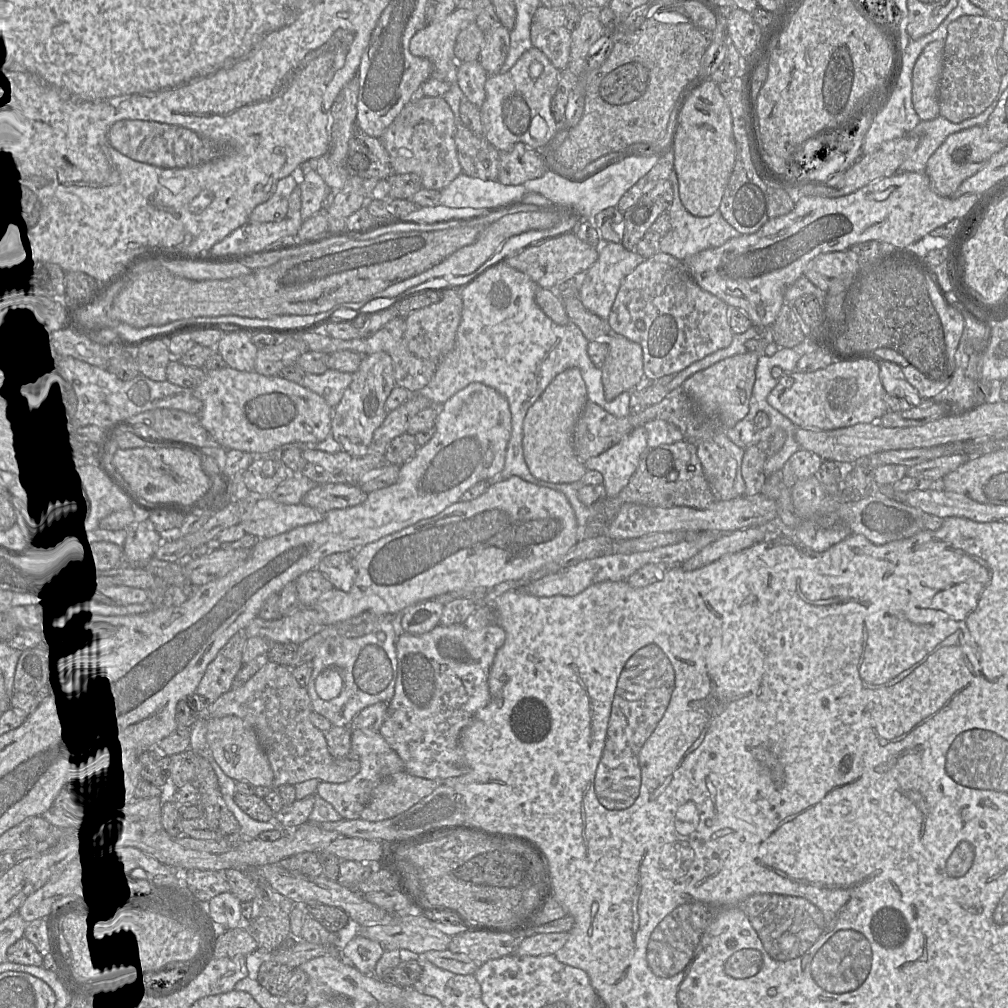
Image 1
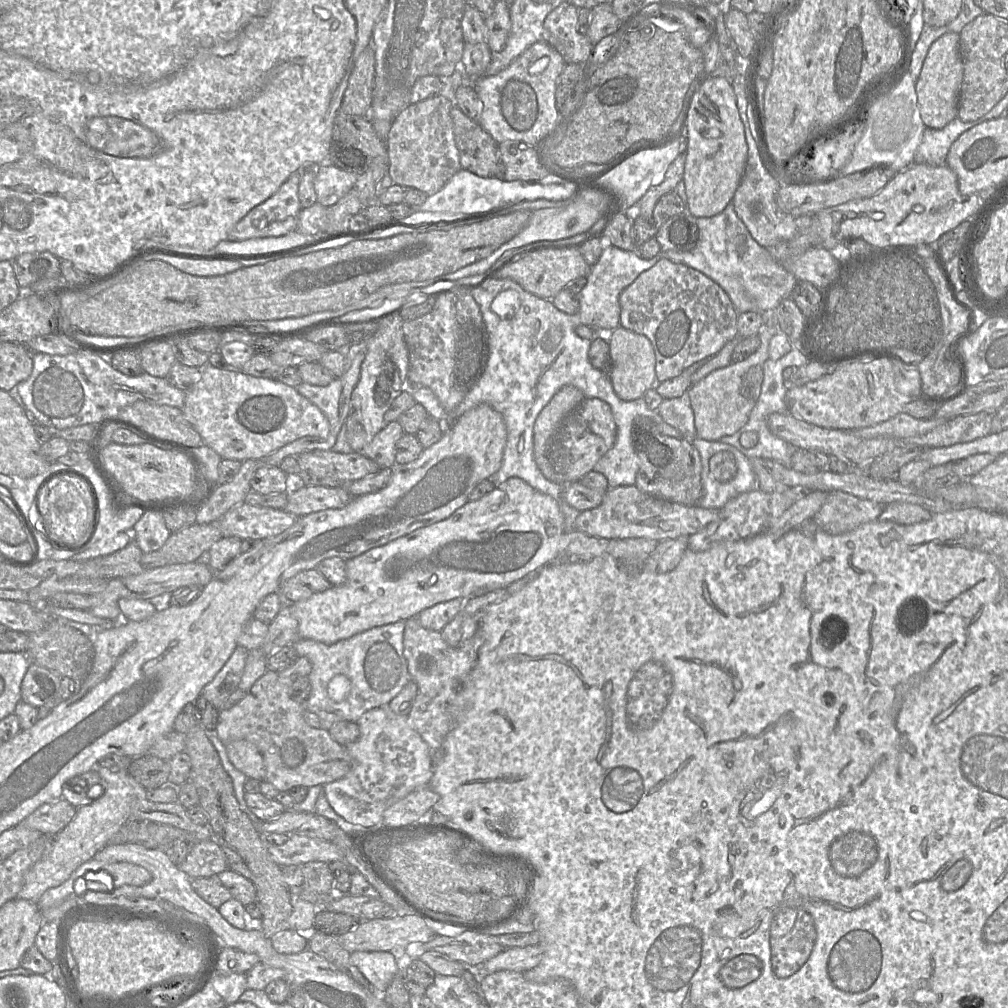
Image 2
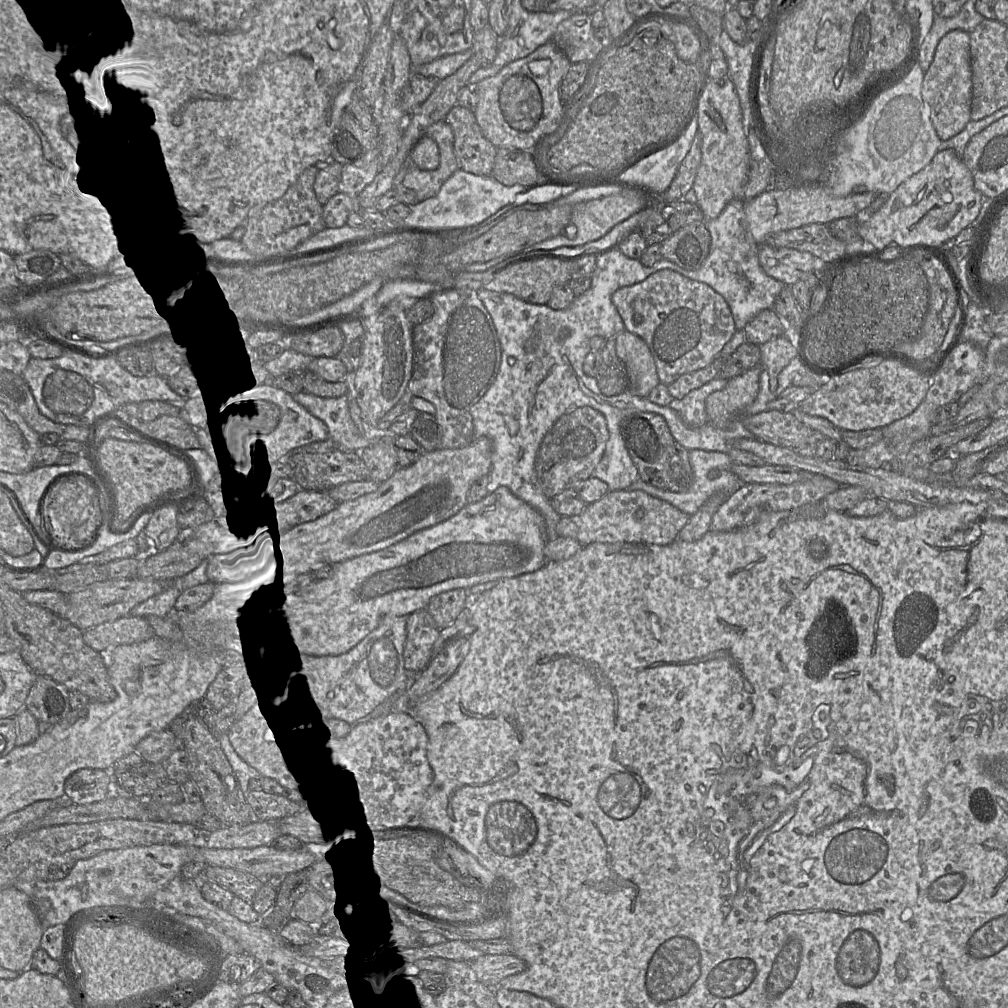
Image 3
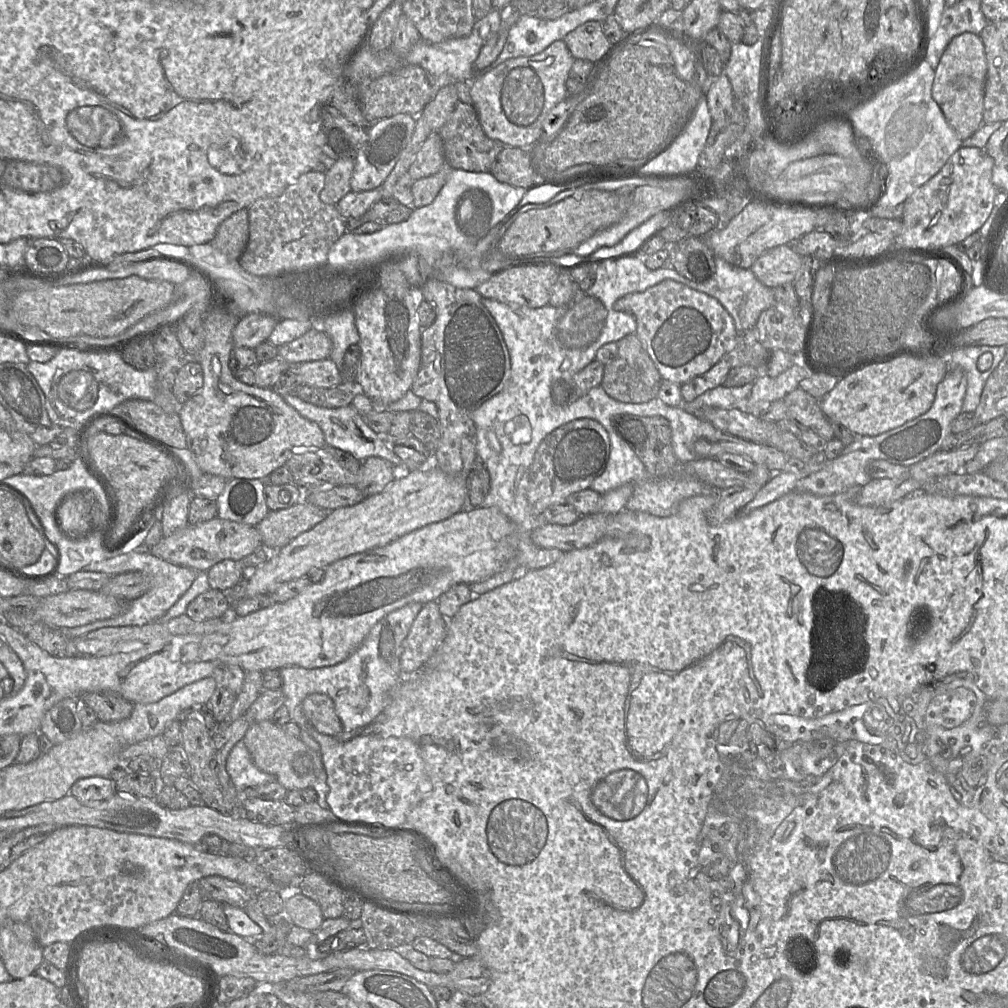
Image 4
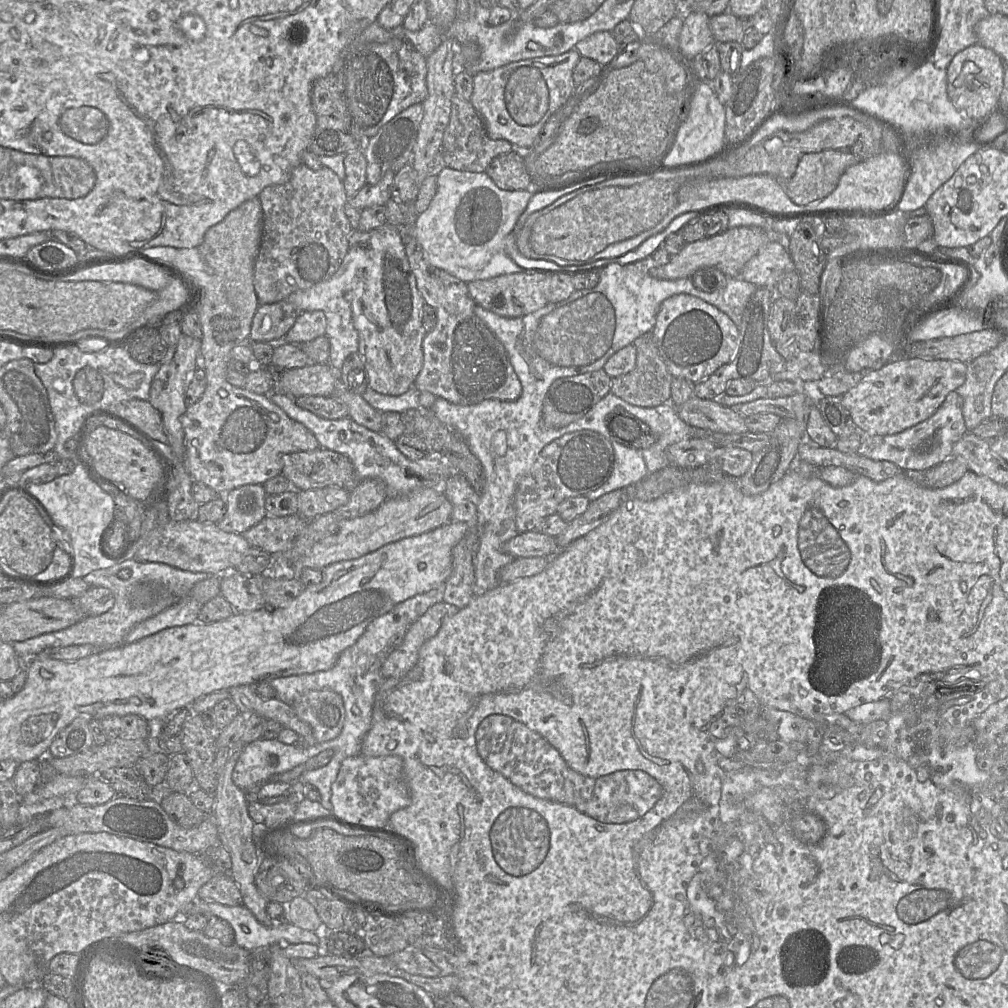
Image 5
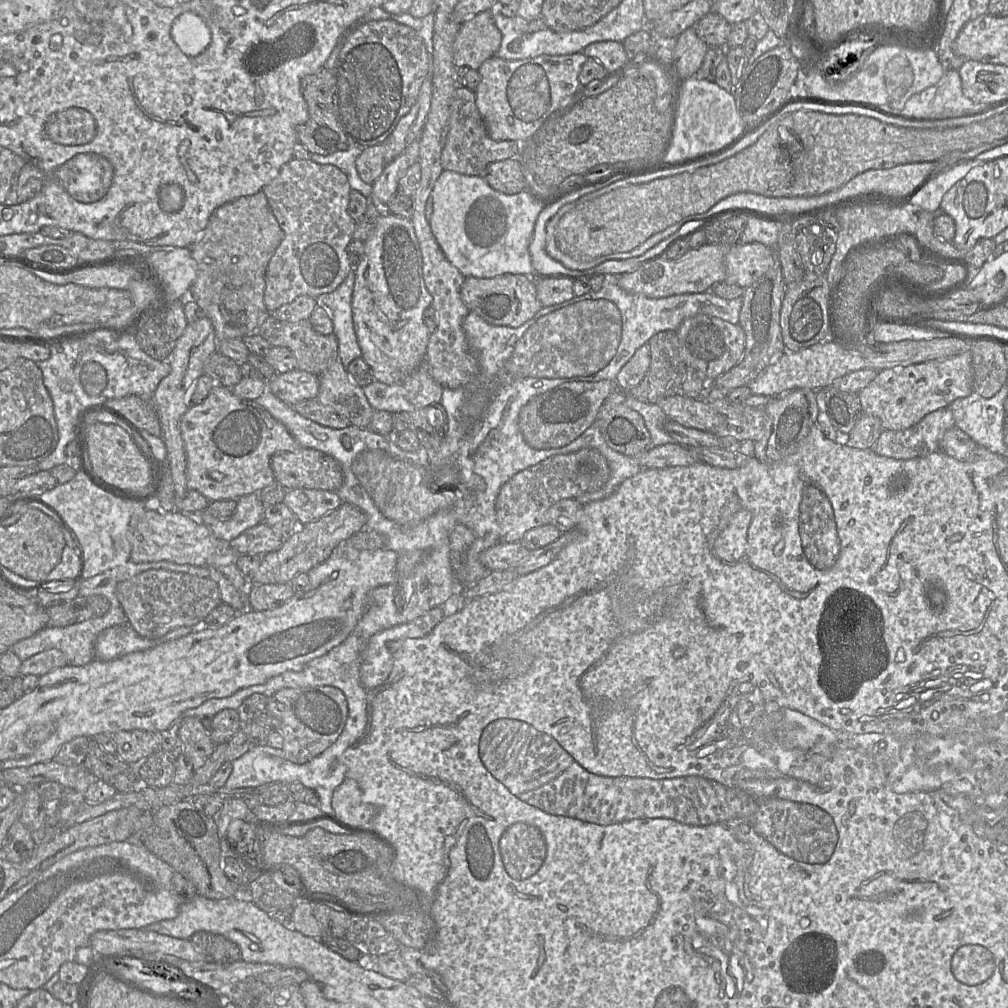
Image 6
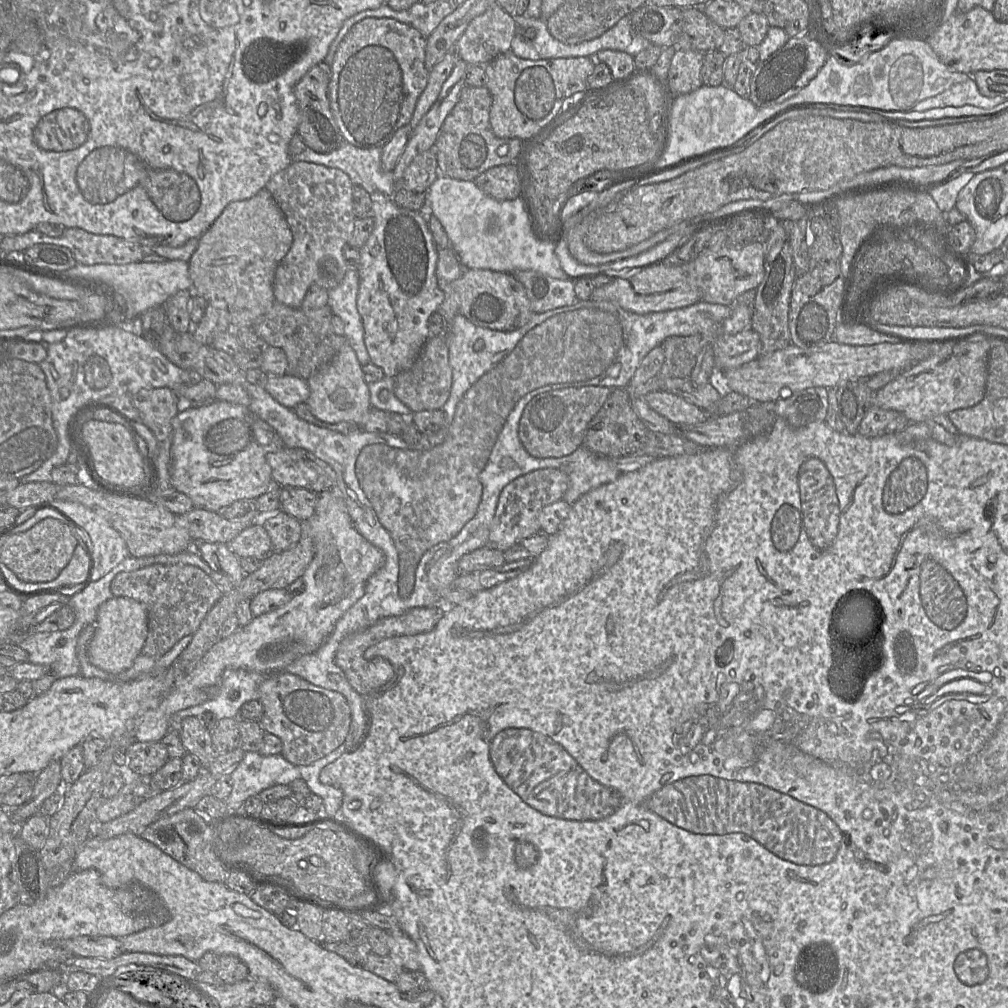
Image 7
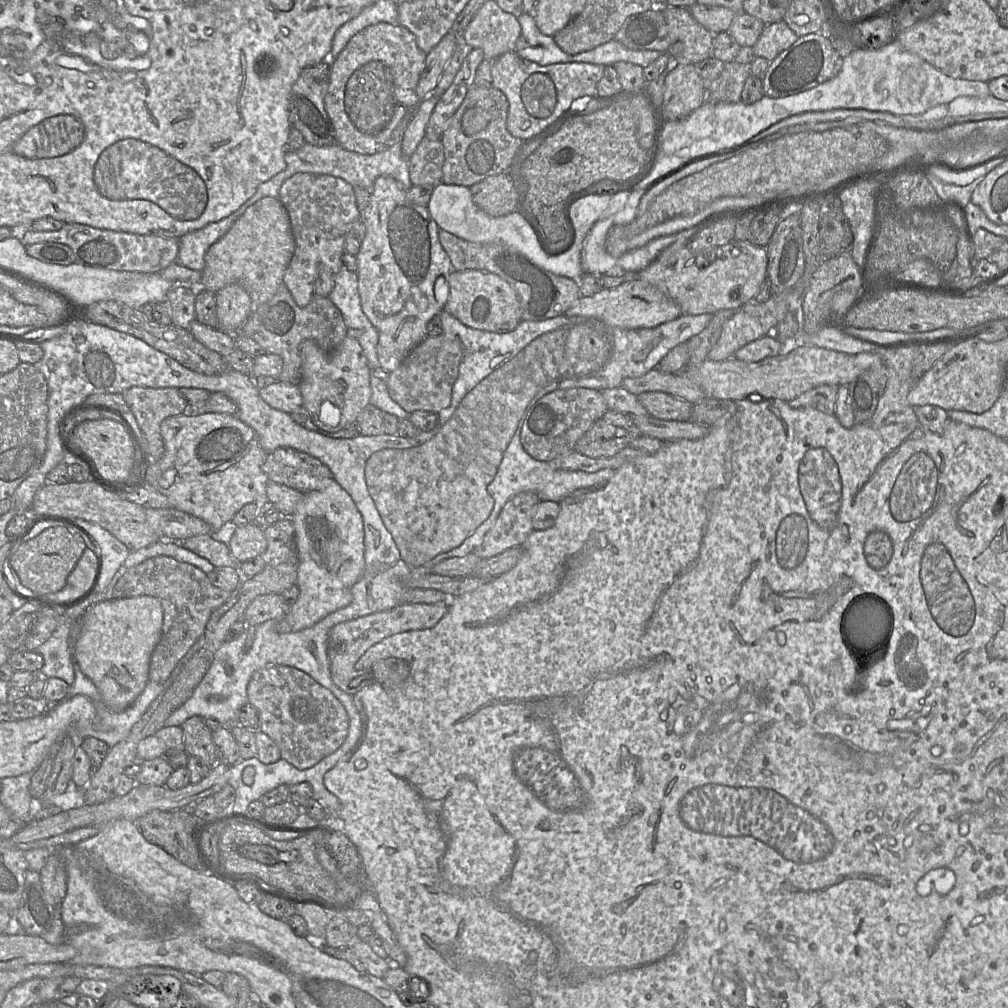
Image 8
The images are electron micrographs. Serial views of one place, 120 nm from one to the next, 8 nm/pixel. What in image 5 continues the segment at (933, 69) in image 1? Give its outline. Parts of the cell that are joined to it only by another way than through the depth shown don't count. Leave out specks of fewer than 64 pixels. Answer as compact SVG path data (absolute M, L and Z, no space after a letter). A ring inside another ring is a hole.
M977 43L958 52L946 68L947 94L954 107L978 121L998 106L1003 89L1004 61L991 49Z

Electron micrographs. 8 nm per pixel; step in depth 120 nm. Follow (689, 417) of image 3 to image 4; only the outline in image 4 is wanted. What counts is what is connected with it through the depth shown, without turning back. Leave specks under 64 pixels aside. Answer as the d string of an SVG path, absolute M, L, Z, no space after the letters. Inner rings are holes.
M746 384L741 387L720 385L707 390L691 402L684 402L681 407L691 414L694 414L703 407L734 409L740 407L740 404L747 400L751 389L751 384Z

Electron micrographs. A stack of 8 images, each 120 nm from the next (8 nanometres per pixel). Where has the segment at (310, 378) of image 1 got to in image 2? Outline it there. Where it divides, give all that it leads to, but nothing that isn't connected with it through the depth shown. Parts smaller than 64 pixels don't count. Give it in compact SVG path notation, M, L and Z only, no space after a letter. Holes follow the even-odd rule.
M334 378L327 386L315 386L303 382L296 389L299 394L311 401L324 413L331 427L338 423L340 396L343 390L340 378Z

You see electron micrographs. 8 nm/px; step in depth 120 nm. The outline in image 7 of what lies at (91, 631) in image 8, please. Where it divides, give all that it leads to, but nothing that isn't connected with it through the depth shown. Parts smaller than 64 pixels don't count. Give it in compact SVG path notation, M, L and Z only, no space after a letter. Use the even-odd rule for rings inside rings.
M112 597L98 608L94 625L95 632L88 647L89 661L112 677L118 677L132 667L142 652L148 634L146 607L130 598Z

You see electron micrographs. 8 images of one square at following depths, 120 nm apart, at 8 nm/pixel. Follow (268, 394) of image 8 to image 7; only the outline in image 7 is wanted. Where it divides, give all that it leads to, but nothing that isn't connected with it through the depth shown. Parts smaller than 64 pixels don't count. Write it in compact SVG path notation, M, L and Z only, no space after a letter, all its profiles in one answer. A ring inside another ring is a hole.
M288 374L269 376L264 388L277 402L289 409L307 402L310 396L308 380Z

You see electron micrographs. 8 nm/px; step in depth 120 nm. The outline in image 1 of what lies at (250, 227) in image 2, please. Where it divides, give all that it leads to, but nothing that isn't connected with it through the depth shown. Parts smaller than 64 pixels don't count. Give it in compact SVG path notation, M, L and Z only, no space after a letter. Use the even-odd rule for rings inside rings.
M290 175L276 184L272 196L254 208L249 216L250 223L279 222L287 217L288 201L297 183Z

